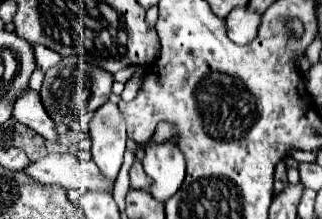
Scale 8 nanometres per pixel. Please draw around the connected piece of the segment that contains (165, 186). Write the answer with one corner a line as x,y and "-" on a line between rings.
171,143
147,145
143,167
145,173
153,179
147,191
161,203
173,197
185,179
185,157
179,147

